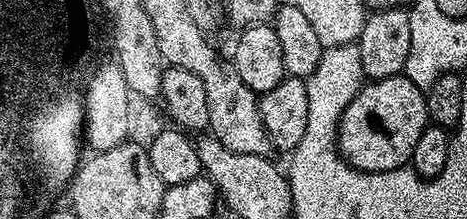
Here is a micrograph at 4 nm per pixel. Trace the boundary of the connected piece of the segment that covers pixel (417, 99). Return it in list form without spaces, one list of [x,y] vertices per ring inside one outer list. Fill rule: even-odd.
[[[404,74],[396,77],[381,78],[364,83],[359,93],[345,106],[339,119],[337,143],[339,153],[344,160],[362,172],[388,172],[394,168],[404,167],[413,154],[413,146],[417,146],[417,138],[429,127],[427,118],[427,97],[424,89],[417,87]]]

